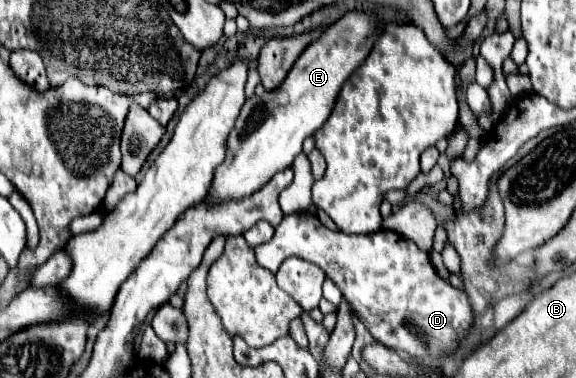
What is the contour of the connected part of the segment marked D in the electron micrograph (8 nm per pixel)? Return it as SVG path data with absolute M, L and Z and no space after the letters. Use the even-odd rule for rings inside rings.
M291 213L277 225L271 241L255 247L255 257L261 267L275 273L279 265L293 255L323 269L367 325L373 339L407 357L425 361L437 359L453 351L471 325L467 295L437 275L429 253L395 231L383 229L373 235L335 233L313 213Z

